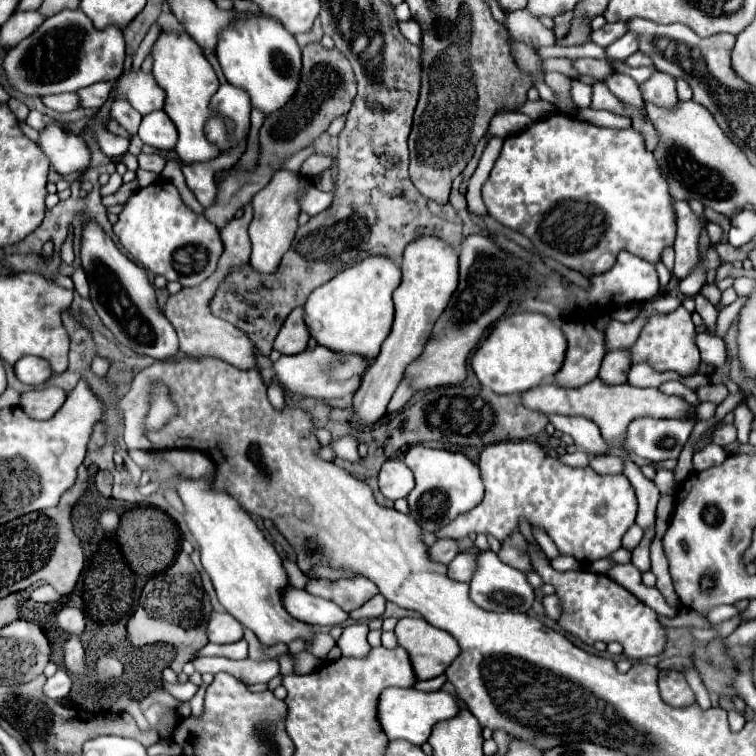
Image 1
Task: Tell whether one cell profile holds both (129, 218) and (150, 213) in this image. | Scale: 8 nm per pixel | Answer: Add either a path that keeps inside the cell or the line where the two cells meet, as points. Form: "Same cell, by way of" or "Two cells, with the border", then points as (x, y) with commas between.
Same cell, by way of (139, 217)

